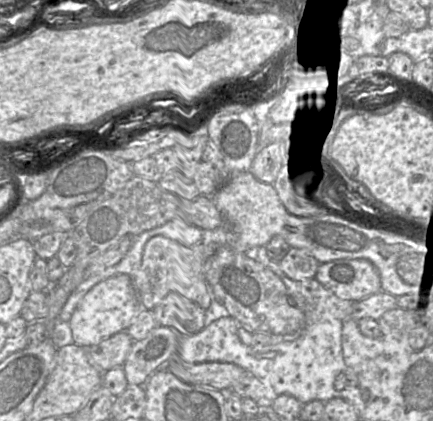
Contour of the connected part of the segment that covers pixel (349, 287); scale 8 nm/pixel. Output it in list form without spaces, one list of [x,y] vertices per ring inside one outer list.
[[[341,259],[322,263],[315,279],[337,297],[351,302],[382,291],[379,272],[366,259]]]

